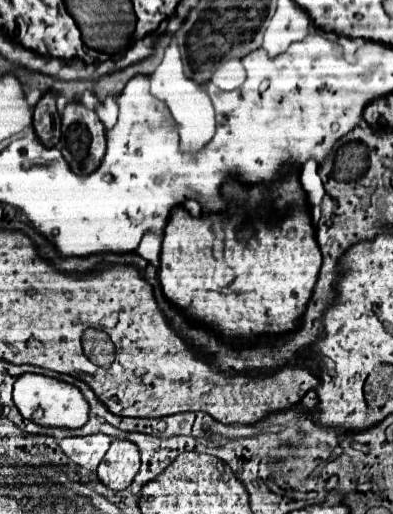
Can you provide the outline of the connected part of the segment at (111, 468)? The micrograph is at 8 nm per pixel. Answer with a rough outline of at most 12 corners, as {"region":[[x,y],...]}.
{"region":[[113,439],[97,477],[127,489],[139,471],[139,451]]}

